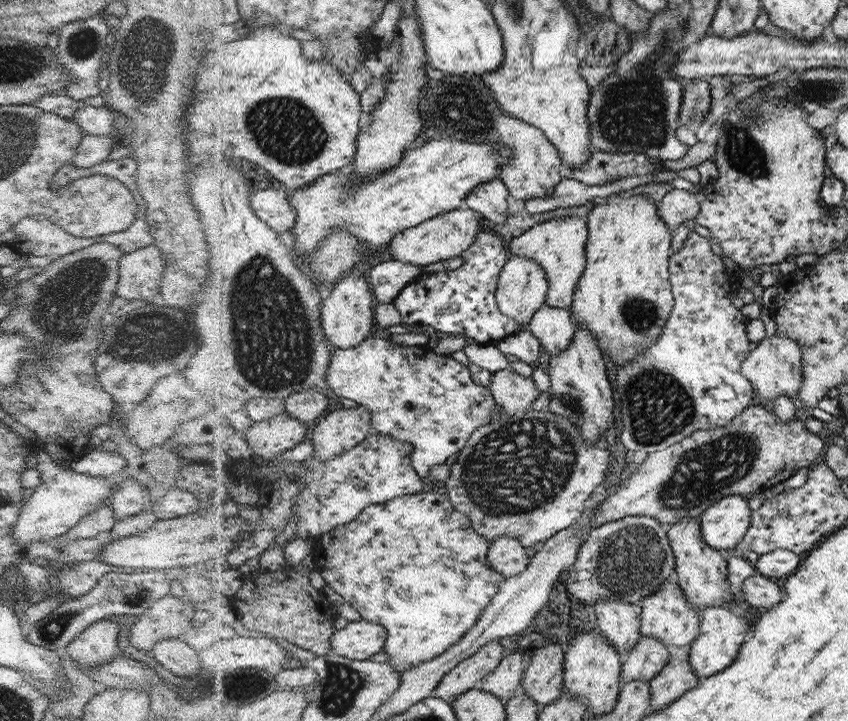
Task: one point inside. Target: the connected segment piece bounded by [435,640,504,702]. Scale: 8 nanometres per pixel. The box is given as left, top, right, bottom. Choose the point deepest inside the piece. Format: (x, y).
(463, 679)

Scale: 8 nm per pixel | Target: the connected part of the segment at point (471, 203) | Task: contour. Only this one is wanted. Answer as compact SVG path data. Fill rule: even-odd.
M496 177L486 184L480 184L464 200L465 207L483 215L483 218L498 226L504 226L508 220L508 196L507 186Z

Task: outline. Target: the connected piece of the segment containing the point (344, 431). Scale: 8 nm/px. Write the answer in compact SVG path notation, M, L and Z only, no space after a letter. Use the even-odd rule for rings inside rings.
M364 405L338 409L321 419L311 436L314 443L312 461L328 462L344 456L373 433L373 412Z

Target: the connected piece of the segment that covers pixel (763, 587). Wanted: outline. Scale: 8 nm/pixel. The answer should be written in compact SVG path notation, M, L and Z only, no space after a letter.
M762 574L747 578L741 584L738 593L745 605L750 605L755 609L757 607L771 609L782 600L780 586L773 578Z

